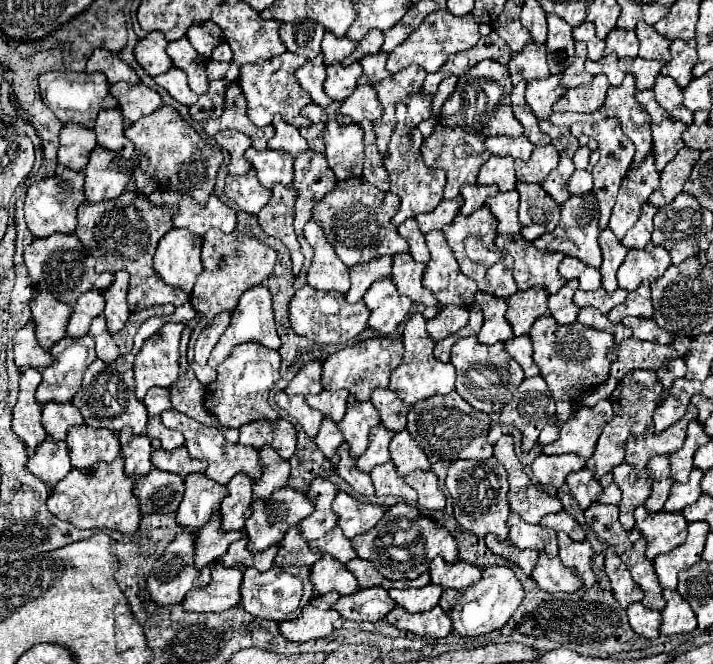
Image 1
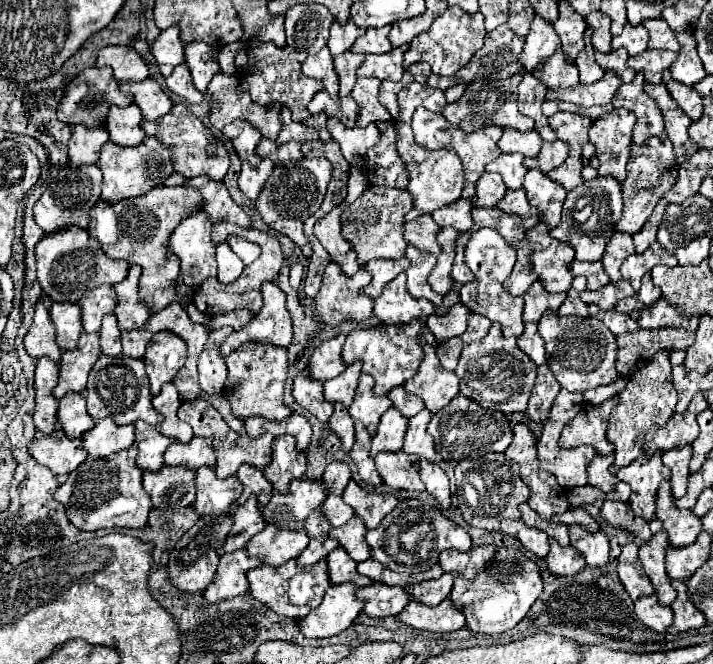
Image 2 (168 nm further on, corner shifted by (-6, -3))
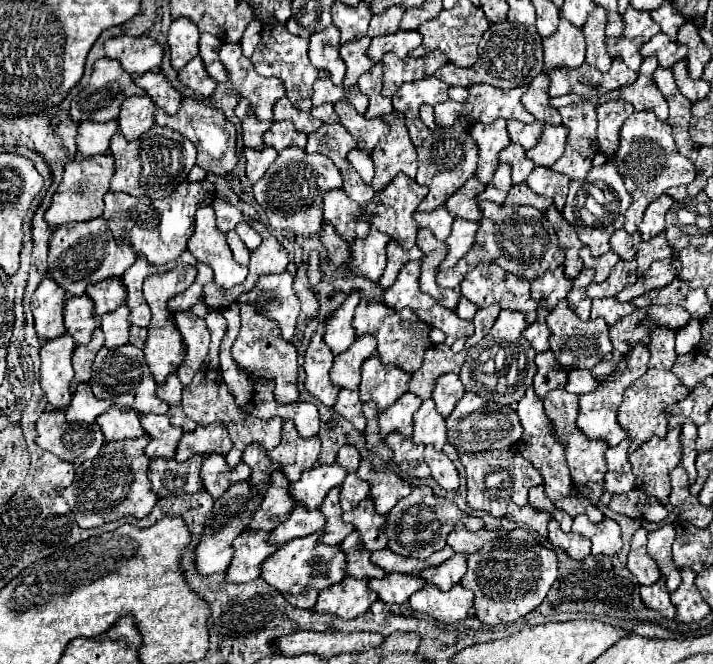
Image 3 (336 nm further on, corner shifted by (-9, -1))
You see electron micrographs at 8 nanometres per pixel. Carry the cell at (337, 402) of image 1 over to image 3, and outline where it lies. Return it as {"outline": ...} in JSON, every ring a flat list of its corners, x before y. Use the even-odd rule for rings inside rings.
{"outline":[[357,337,355,343,345,351,335,355,333,367,331,367,331,379,337,387,347,387,347,389,357,389,361,381,361,365,363,361,375,353,377,341,373,337]]}

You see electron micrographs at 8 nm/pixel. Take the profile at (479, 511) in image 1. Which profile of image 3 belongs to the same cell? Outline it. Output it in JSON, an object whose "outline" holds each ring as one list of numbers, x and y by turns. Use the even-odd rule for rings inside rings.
{"outline":[[517,447,501,449,501,451,489,451,489,453,471,453,463,455,461,463,467,471,467,503,471,509,483,509,491,513,493,517,505,515,507,501,513,501,517,505,527,503,527,491,533,485,541,485,541,473,529,465,525,457,521,457]]}

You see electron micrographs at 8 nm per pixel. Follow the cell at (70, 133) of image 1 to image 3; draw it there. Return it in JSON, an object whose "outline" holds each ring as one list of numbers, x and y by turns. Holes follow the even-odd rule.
{"outline":[[83,121,79,123,79,133,77,133,77,147,83,157,91,157,97,153,107,153,109,151,109,139,119,131,117,121]]}

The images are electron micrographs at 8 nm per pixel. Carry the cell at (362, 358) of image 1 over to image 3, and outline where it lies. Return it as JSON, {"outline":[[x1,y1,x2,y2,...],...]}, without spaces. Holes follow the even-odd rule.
{"outline":[[361,299,355,311,355,319,353,319,353,327,357,331,357,335,365,335,371,333,377,337,377,353,381,355,381,359,385,363,395,363,399,367,403,367,405,371,417,371,423,363,423,353,425,349,429,349,429,325,423,323,411,309,401,309,401,311,393,311,389,309,383,299,375,299,375,301,367,301]]}

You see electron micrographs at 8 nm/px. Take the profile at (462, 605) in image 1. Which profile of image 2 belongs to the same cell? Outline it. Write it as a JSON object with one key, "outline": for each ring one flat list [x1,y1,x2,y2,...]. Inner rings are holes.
{"outline":[[502,547,496,549,486,569,474,581,468,581,464,577,454,579,450,601,460,613,464,613,466,627,472,633,498,635,516,627,540,593,542,593,542,579,538,565,516,547]]}

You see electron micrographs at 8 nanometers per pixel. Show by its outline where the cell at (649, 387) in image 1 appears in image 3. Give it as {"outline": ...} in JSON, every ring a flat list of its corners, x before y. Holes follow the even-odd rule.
{"outline":[[657,327,653,329,653,333,649,335,649,351,651,351,651,361,649,361,649,369,643,377,639,377,623,395,623,403,619,407,619,423,623,429,629,431,631,437,631,447,629,453,633,453,635,449,639,449,643,443,647,443,655,433,657,433,657,425,663,425,663,435,667,433,667,419,665,419,665,411,671,403,677,403,681,399,685,399,689,395,689,389,685,389,685,385,681,385,681,381,677,379,677,375,671,371,677,353,675,353,675,331,673,329,665,329,665,327]]}

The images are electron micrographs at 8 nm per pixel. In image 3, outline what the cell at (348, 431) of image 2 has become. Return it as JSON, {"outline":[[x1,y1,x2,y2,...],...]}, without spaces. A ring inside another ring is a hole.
{"outline":[[341,389,337,395,337,401,333,405,333,409,337,413,341,413,347,421,351,421,355,425,357,431,365,429,365,417,363,417,363,403,359,399,357,391,349,391,349,389]]}

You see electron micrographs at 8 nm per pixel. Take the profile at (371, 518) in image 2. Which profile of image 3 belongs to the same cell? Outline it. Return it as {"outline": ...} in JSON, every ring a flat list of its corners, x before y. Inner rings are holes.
{"outline":[[369,457,361,461,357,475,359,479,369,481,375,509,377,513,383,513,383,515,387,515,401,497,407,497,413,491,413,487,407,481,403,481,397,473,389,469,379,469,379,471,373,469]]}

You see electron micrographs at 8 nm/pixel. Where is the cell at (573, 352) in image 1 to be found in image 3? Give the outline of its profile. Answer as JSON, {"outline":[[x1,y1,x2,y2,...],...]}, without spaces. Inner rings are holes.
{"outline":[[559,301,557,307,549,313,547,317,547,325,551,329,551,351,555,353,557,361,561,365,569,365,571,369,593,369,601,359,603,355,611,353,611,341,609,341,609,325,601,319,595,319,595,321,581,321,577,317,577,313,573,313,573,309,569,307,569,301]]}

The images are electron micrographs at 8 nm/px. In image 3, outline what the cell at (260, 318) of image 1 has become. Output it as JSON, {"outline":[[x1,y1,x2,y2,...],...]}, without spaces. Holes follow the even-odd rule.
{"outline":[[283,271,279,275,261,275,257,285,249,293,243,293,239,301,253,305,253,309,263,317,277,321,283,339,293,339,299,315,299,299,293,291,293,273]]}

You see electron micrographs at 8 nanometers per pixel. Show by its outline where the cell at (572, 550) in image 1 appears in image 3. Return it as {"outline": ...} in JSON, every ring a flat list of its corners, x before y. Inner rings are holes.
{"outline":[[577,515,573,519,573,531,593,541,593,555,615,555,623,545,619,525,607,517,599,523,591,523,585,515]]}

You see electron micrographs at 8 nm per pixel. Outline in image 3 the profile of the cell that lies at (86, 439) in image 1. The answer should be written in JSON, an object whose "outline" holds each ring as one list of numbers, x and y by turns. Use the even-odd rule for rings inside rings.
{"outline":[[109,407,103,415,97,417,97,423,101,425,105,439,109,439,109,441,135,439,135,437,141,437,145,433,141,429,139,415,133,409]]}

